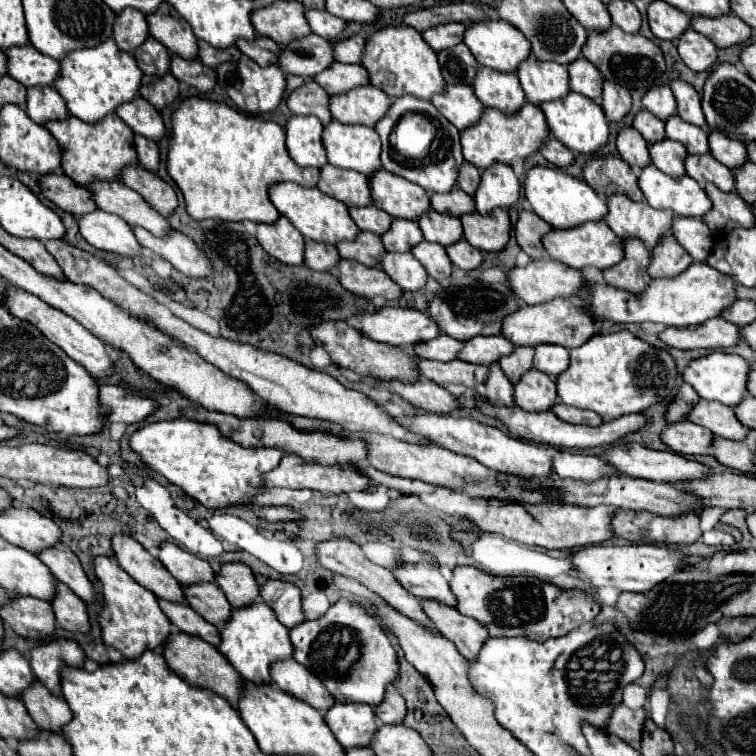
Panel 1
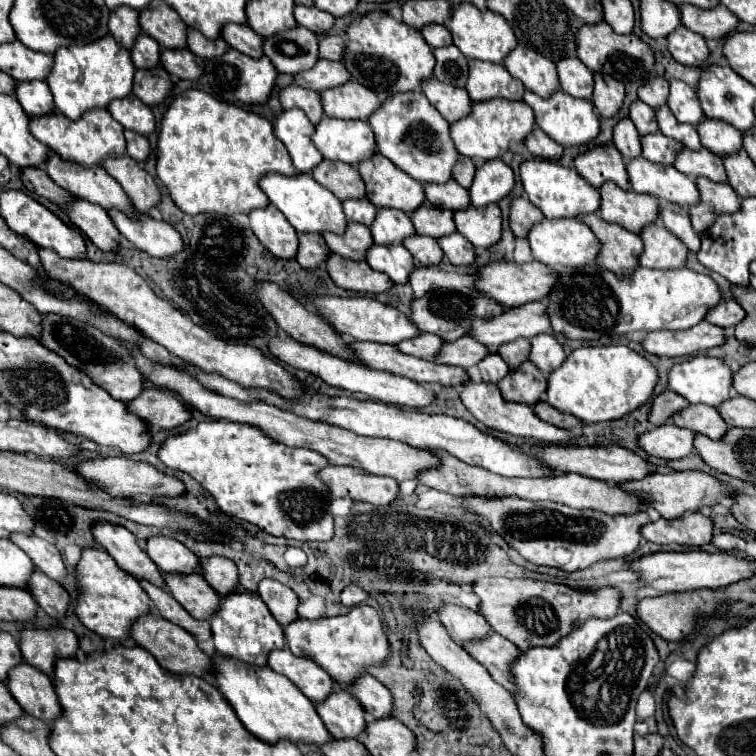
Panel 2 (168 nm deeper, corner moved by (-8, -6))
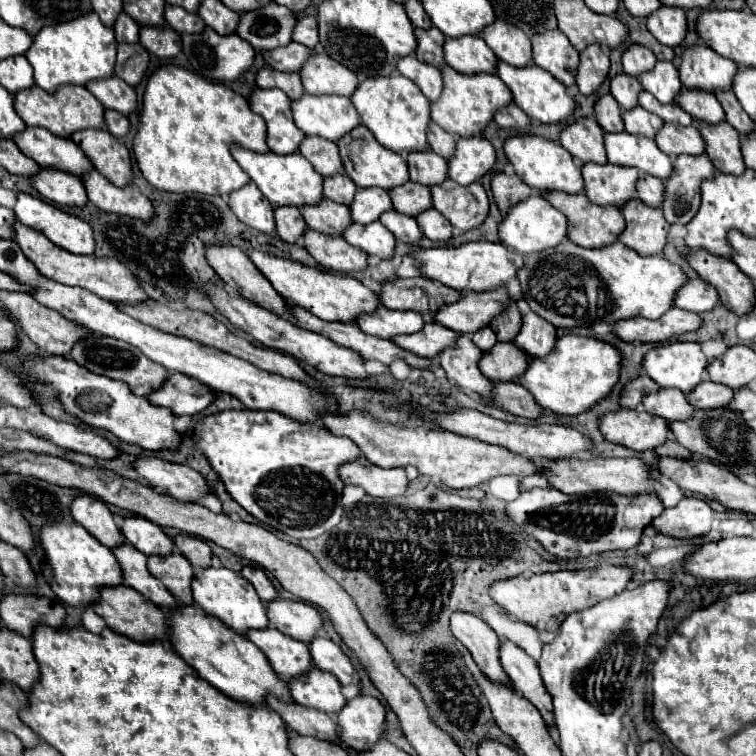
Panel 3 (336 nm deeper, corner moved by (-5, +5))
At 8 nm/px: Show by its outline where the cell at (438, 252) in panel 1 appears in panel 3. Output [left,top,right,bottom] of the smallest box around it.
[380,209,422,245]

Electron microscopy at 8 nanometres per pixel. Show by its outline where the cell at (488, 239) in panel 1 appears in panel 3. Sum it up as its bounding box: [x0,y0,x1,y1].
[430,177,488,231]

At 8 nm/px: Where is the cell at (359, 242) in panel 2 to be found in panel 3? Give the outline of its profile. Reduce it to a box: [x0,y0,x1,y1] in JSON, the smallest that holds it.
[300,199,352,235]

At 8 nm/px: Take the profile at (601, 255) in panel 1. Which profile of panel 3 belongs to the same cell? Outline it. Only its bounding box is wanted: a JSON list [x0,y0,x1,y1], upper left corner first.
[498,193,568,255]

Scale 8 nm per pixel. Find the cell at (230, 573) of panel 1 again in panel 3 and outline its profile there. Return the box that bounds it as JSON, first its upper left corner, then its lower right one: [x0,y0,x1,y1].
[174,535,212,569]

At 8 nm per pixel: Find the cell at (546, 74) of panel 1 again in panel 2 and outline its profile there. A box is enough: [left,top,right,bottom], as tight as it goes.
[505,46,561,98]

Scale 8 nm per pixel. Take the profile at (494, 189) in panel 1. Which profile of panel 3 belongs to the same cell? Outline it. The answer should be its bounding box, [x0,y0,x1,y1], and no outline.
[448,137,496,185]

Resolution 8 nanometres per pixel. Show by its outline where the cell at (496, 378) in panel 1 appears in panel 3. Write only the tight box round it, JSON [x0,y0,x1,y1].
[472,327,496,351]

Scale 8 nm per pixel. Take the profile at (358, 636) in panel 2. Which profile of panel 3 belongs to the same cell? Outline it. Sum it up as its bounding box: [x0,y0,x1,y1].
[266,597,322,641]

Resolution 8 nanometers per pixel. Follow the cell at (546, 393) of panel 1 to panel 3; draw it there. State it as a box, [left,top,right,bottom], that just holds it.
[480,341,528,381]

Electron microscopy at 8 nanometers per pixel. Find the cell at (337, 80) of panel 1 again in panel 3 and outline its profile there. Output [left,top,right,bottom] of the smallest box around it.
[262,43,312,71]

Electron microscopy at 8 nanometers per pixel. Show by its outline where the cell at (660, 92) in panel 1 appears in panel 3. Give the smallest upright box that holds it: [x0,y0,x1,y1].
[622,45,656,77]

